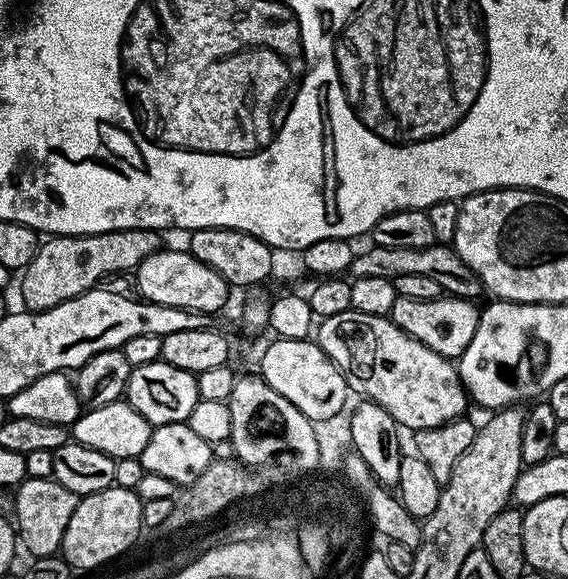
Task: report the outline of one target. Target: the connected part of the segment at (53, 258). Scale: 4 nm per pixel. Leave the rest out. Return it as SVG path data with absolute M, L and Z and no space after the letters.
M112 230L110 234L62 234L42 241L37 254L23 269L21 298L29 312L55 308L67 300L94 289L100 278L116 270L132 271L156 250L162 249L162 235L156 230Z

